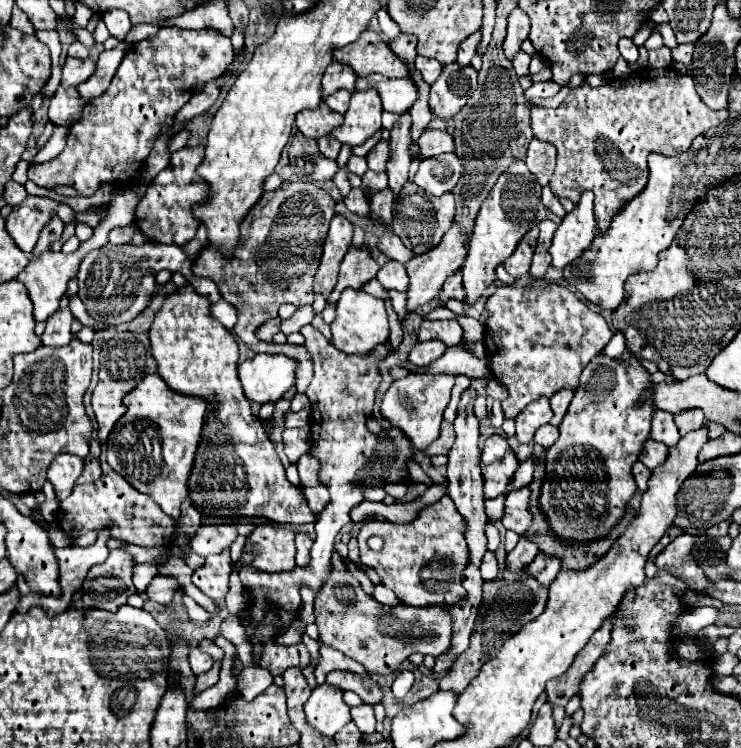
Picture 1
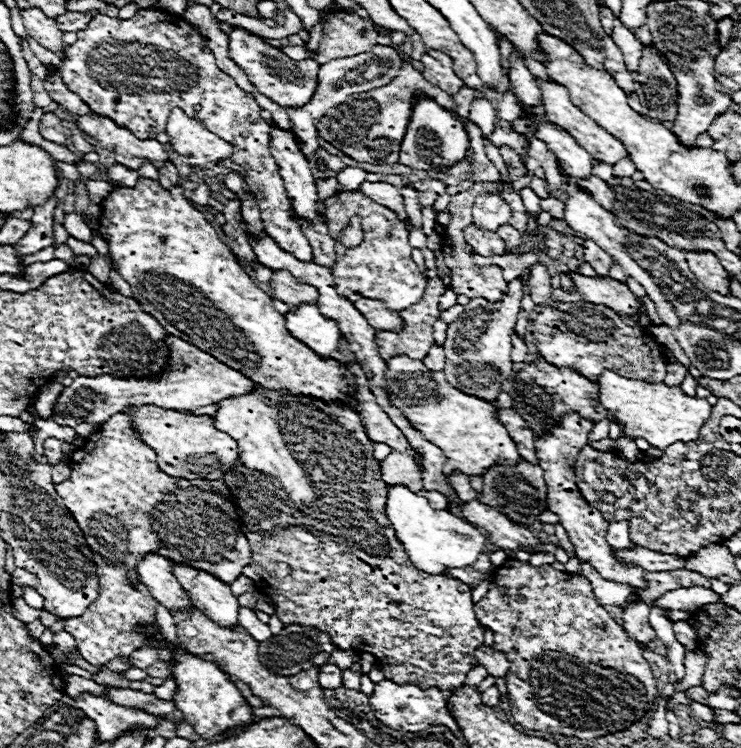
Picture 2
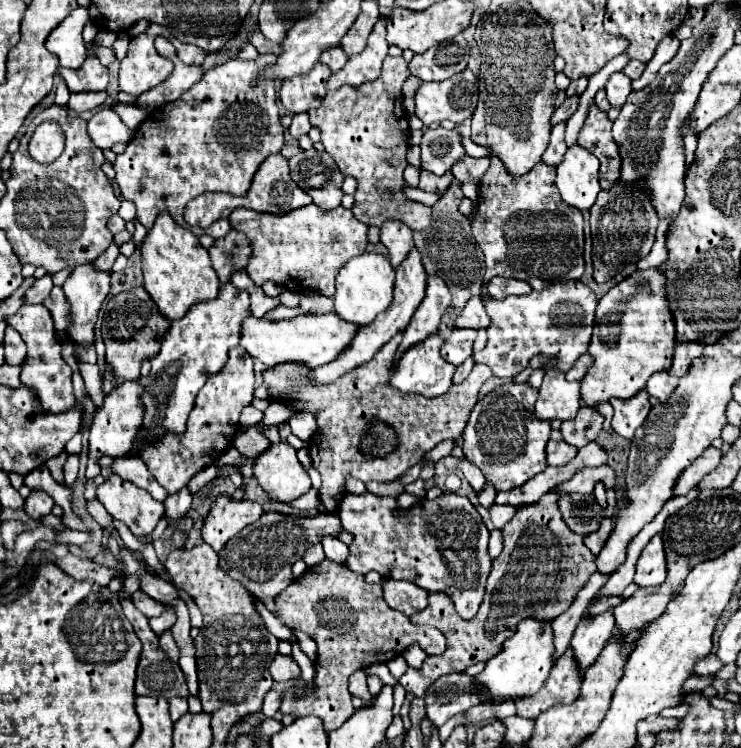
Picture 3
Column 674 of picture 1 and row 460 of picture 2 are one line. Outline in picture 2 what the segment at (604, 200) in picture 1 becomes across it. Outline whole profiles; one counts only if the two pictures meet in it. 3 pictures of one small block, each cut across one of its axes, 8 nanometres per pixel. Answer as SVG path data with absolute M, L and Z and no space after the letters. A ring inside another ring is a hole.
M114 414L100 428L102 430L86 438L82 450L74 452L74 456L84 456L88 460L70 464L70 480L56 486L56 492L62 496L78 526L82 530L92 530L86 532L84 538L96 556L100 590L106 590L100 592L80 618L64 622L64 630L74 636L82 658L90 664L104 664L120 656L128 658L146 644L146 636L136 634L134 628L138 624L154 628L154 610L158 602L140 582L136 588L138 592L126 584L128 578L138 580L136 562L146 552L160 550L172 562L202 568L226 584L232 584L252 560L252 550L246 536L240 532L234 504L226 496L222 498L212 492L216 486L224 490L226 486L222 482L176 480L162 474L156 462L148 460L154 458L156 452L130 432L130 418L126 414ZM184 484L200 486L184 490L184 496L178 496Z

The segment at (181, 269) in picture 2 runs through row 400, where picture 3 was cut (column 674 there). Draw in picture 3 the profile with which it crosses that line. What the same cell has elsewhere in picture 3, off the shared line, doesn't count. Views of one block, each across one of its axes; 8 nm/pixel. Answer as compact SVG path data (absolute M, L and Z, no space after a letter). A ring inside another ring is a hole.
M650 268L644 272L634 272L632 276L628 276L626 280L622 280L620 284L616 284L614 288L608 290L608 294L598 302L598 310L596 310L596 324L594 324L594 334L592 334L592 342L588 348L588 354L594 358L592 368L588 370L588 374L582 380L582 388L580 388L580 398L584 402L584 406L590 408L598 408L598 404L608 402L612 398L632 398L636 396L648 382L648 378L654 372L660 370L668 370L672 366L672 354L674 354L674 346L676 346L676 326L668 308L668 300L666 300L666 290L664 290L664 274ZM604 318L614 320L610 326L610 332L614 334L612 326L618 326L618 334L612 340L604 340L606 338L606 326L602 324Z

